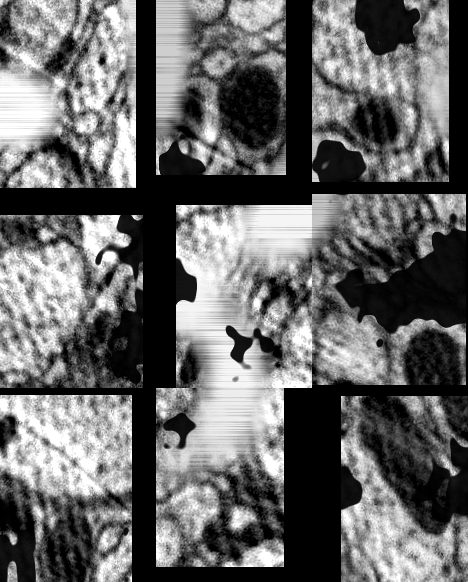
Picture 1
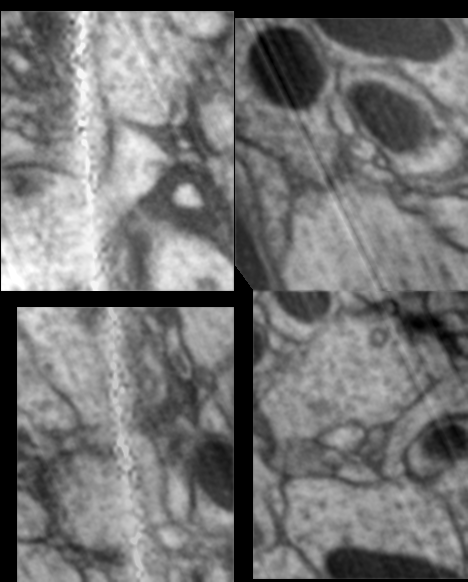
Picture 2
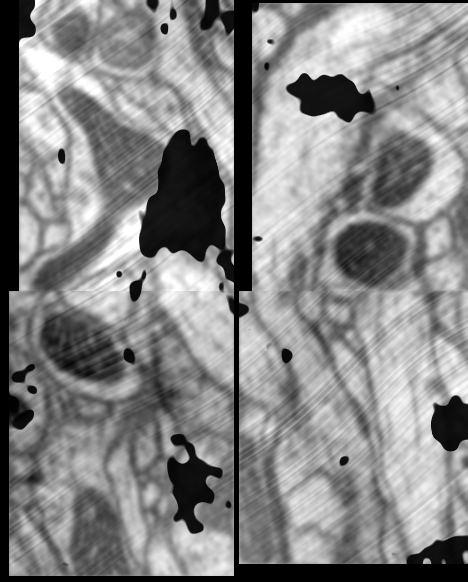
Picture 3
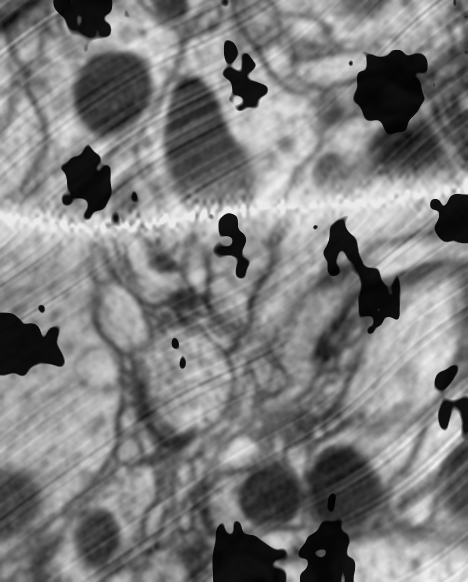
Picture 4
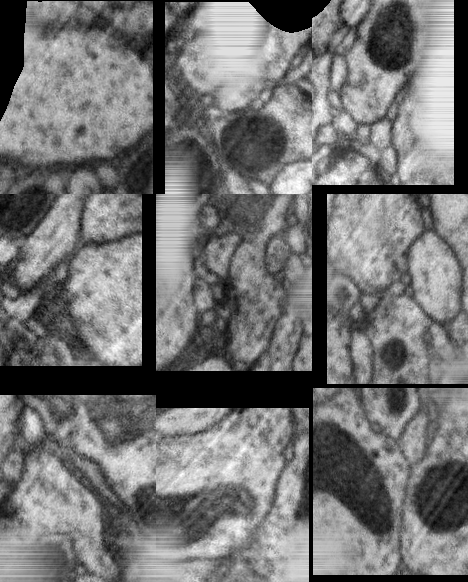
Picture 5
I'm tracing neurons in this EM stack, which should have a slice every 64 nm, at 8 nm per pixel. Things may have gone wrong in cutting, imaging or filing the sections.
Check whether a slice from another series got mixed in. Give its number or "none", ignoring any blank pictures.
3

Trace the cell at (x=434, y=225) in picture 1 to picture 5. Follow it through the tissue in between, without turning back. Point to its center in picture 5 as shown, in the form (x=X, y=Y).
(x=436, y=275)

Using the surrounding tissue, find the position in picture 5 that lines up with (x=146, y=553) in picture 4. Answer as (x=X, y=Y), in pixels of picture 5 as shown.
(x=337, y=42)

